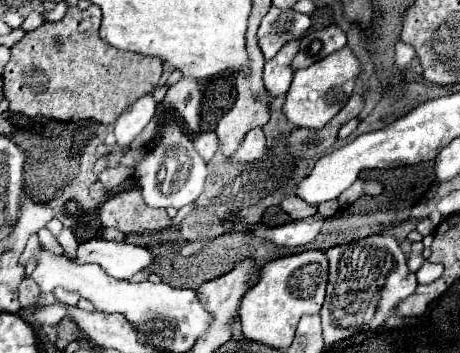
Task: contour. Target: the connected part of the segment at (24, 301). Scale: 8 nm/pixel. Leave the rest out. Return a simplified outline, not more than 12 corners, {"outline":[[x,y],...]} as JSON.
{"outline":[[25,278],[19,284],[19,304],[35,306],[39,286]]}

